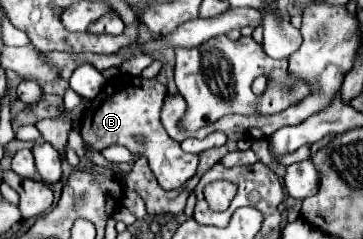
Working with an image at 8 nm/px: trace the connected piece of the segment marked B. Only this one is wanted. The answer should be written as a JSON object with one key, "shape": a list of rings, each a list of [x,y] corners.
{"shape":[[[119,75],[109,79],[95,100],[99,104],[86,110],[81,123],[81,137],[87,145],[101,151],[107,145],[125,145],[133,155],[145,155],[151,171],[163,189],[179,189],[197,171],[199,157],[185,153],[161,125],[161,107],[165,103],[167,87],[157,79]]]}

